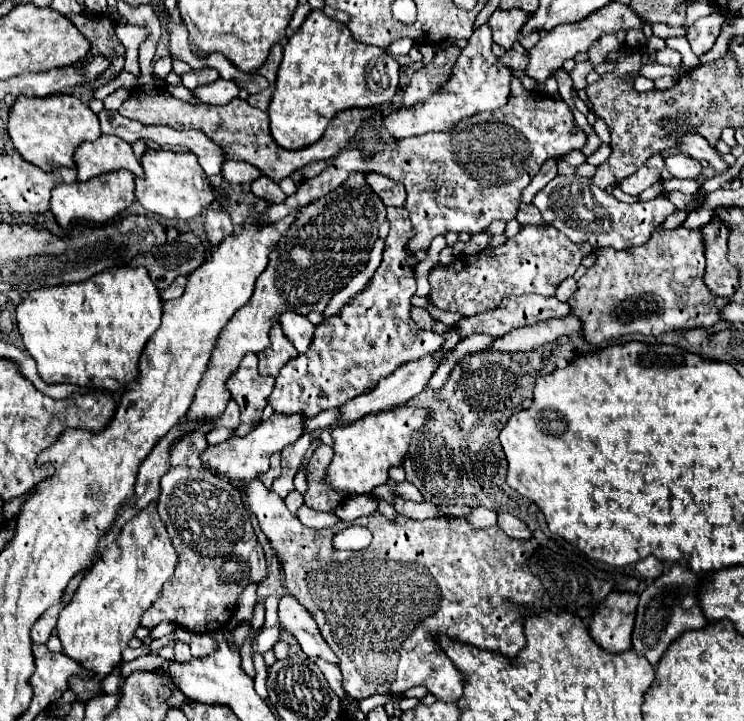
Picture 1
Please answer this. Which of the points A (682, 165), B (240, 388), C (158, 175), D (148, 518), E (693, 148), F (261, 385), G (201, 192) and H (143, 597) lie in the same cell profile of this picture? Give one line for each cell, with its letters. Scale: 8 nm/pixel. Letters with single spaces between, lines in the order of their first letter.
A
B F
C G
D H
E

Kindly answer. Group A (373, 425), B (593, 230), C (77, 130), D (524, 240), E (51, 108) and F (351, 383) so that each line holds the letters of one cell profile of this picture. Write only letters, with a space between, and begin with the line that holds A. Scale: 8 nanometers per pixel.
A
B
C E
D
F

